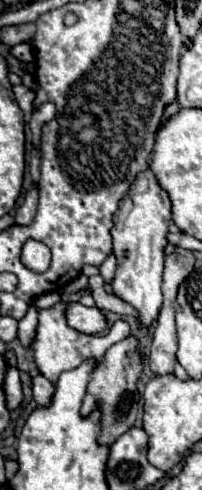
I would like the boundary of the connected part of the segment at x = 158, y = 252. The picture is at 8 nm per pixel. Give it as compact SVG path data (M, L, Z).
M148 169L140 173L130 191L120 201L118 211L112 217L114 227L110 235L114 239L114 257L116 257L116 275L112 281L112 293L132 305L138 311L138 325L148 329L162 309L162 271L164 271L164 249L168 245L168 225L170 225L170 197L158 185L154 173Z

